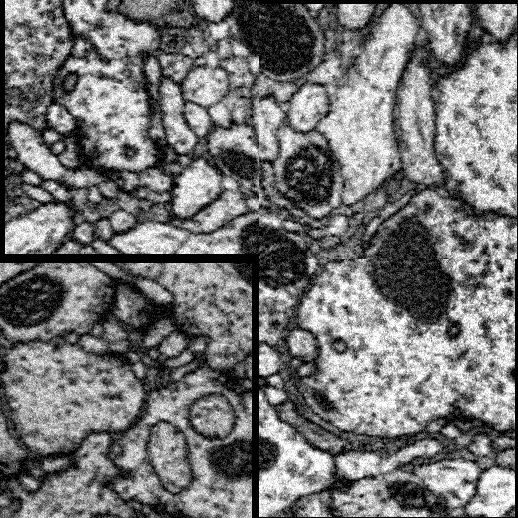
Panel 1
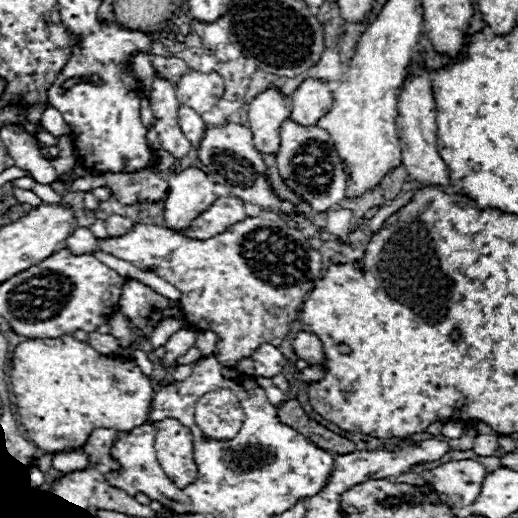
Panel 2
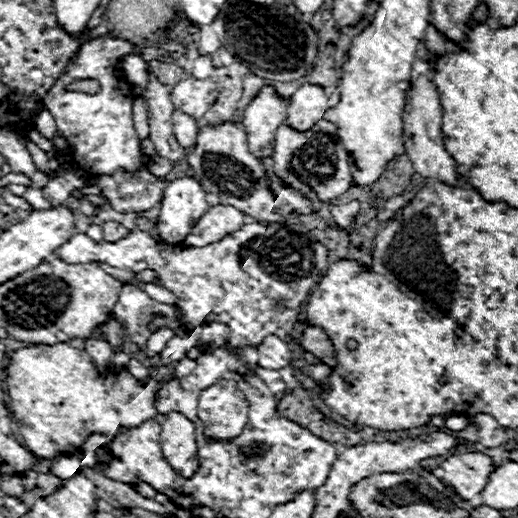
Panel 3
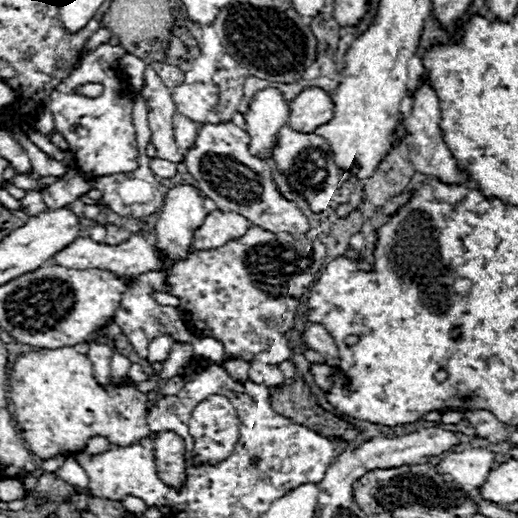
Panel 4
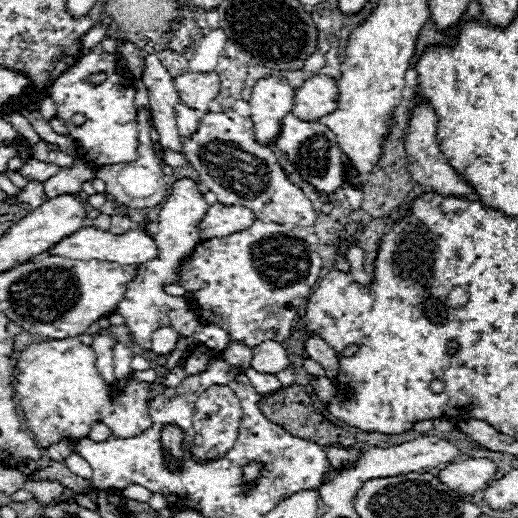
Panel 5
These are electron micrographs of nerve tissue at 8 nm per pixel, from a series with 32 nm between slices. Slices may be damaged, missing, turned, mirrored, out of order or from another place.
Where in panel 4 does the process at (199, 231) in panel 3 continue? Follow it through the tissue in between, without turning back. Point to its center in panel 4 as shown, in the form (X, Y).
(219, 229)

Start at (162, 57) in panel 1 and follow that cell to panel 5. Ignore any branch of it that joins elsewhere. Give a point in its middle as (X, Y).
(173, 62)

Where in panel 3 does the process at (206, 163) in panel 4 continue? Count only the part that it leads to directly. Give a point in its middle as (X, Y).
(221, 160)

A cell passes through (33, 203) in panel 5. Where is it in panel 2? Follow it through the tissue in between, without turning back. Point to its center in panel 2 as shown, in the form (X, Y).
(45, 192)

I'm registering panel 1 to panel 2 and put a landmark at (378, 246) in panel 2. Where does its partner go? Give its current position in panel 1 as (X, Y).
(376, 250)

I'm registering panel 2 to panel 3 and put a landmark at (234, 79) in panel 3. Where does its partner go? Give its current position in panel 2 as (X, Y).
(239, 73)

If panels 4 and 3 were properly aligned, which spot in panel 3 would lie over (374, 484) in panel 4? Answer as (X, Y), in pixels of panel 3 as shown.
(376, 488)

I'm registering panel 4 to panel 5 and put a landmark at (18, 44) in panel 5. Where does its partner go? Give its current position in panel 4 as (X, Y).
(15, 54)

